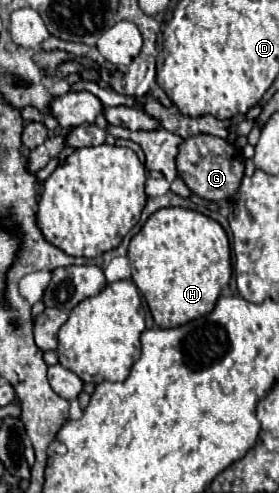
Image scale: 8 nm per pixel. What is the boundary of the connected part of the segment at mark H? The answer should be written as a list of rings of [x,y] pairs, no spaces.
[[[183,207],[155,211],[131,239],[127,257],[131,261],[133,283],[145,295],[155,323],[163,329],[209,315],[233,273],[225,229],[211,217]]]

